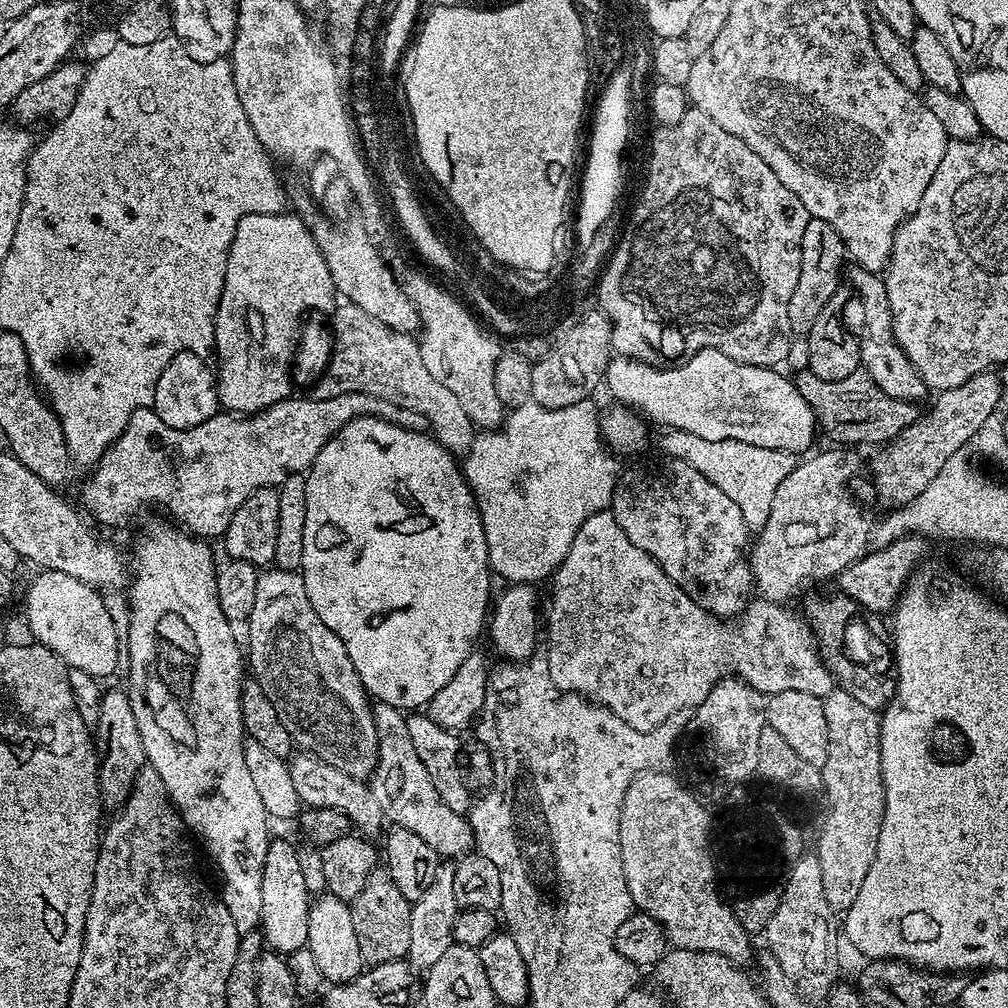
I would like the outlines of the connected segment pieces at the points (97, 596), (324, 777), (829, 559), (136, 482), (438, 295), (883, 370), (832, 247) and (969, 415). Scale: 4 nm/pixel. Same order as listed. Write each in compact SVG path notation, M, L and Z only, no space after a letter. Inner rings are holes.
M41 569L35 574L24 596L20 614L16 615L6 626L7 643L42 644L50 649L65 667L82 669L99 680L105 679L104 676L115 675L120 664L114 660L112 664L108 664L108 656L100 652L100 644L104 644L104 640L96 640L96 636L104 636L104 612L100 612L100 608L103 608L107 601L101 591L62 571Z
M311 754L293 755L288 768L301 805L308 808L337 808L357 833L368 838L376 838L380 827L385 827L382 806L378 806L371 787L365 781L350 778L350 774L342 774L342 770L334 770L330 762L322 762L322 758Z
M844 451L848 452L820 452L817 456L804 458L809 460L801 459L790 470L790 474L782 478L778 490L774 490L770 518L766 518L766 526L758 529L757 536L760 537L757 540L755 537L747 553L755 591L763 599L786 602L803 584L810 583L814 578L820 580L823 576L839 577L840 573L865 555L873 521L868 520L867 514L856 505L856 500L848 489L848 479L856 472L856 456L852 453L855 451Z
M351 392L321 400L296 399L289 398L251 414L220 410L206 422L186 429L166 426L166 422L162 422L162 418L158 418L158 414L151 408L134 410L124 433L112 443L100 463L91 469L92 477L84 488L88 508L92 511L91 519L112 528L115 524L126 523L143 504L156 503L161 504L173 516L169 517L182 526L183 531L201 538L220 538L230 526L230 518L234 518L238 506L242 506L242 502L246 502L254 490L278 486L295 472L307 473L314 458L318 458L322 446L326 446L326 442L330 442L330 438L334 438L334 434L338 434L338 430L342 430L342 426L351 420L373 416L394 426L402 426L402 430L424 432L426 428L418 410L399 408L394 406L394 402L374 398L374 394Z
M412 276L405 279L403 285L420 314L418 343L426 370L430 370L430 375L438 378L438 382L462 402L462 410L466 410L477 429L499 428L506 419L506 405L494 386L494 370L502 351L501 345L496 345L497 337L491 331L484 332L485 325L480 325L459 299L456 301L434 281L424 276Z
M852 266L852 269L850 268L846 272L847 283L848 280L852 283L852 288L856 291L857 298L860 299L860 308L865 312L864 321L858 326L855 325L854 328L856 341L860 344L860 362L862 368L871 376L873 383L877 384L882 391L892 398L918 402L918 400L926 395L924 379L920 377L918 370L914 370L910 358L906 358L902 346L898 346L898 342L894 338L894 326L892 325L892 315L890 314L890 298L886 298L886 286L883 279L877 273L868 272L865 268L859 266Z
M809 218L806 222L806 234L802 234L802 266L798 274L798 286L794 286L794 294L790 298L790 326L793 333L807 334L814 322L818 322L818 314L822 314L826 302L837 295L836 287L840 280L842 284L844 260L846 261L846 249L838 230L834 230L830 222Z
M992 370L979 372L974 378L962 382L962 386L954 386L945 392L936 392L934 398L936 401L933 402L932 409L928 413L920 414L915 424L901 430L900 435L881 447L877 451L881 452L872 460L872 472L876 475L876 492L880 495L881 502L885 504L885 509L901 508L903 504L918 498L918 494L922 494L922 490L926 490L926 485L938 475L938 470L946 466L948 459L957 455L963 449L960 448L963 444L971 445L975 441L978 430L982 430L986 418L995 415L998 410L996 406L1001 405L1000 378Z

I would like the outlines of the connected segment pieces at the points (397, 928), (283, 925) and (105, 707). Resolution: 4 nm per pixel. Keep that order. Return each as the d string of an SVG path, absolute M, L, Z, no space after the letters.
M377 866L370 874L362 894L350 902L358 950L362 950L365 965L385 964L404 960L410 950L410 914L412 904L390 878L387 867Z
M269 839L266 866L262 870L262 914L260 928L264 943L277 954L287 954L308 942L308 905L310 894L298 866L298 848L288 840Z
M105 691L102 706L98 710L98 726L94 730L94 743L100 766L101 805L105 809L118 810L126 802L138 774L146 766L142 734L138 734L134 706L130 706L127 691Z

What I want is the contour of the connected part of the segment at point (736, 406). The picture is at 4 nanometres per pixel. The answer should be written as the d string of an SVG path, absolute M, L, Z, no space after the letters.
M713 348L695 352L671 366L644 364L641 360L629 360L627 356L618 356L616 360L609 360L603 383L606 388L608 384L608 392L613 396L611 399L615 403L639 412L645 421L653 425L665 424L665 429L689 432L703 440L737 440L750 446L804 454L809 451L807 448L811 446L812 439L816 434L818 436L815 412L796 388L795 379L787 380L775 367L763 368L750 366L746 362L734 362L734 358Z

